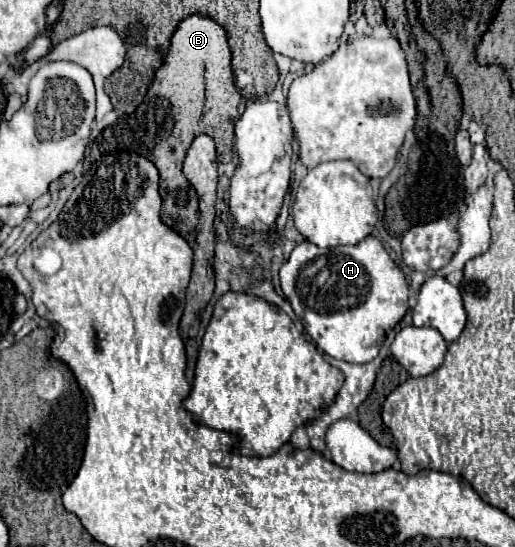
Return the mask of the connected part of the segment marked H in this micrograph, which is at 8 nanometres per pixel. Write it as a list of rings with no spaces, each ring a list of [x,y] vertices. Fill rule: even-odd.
[[[372,235],[356,245],[332,249],[320,249],[310,241],[296,245],[280,269],[280,285],[316,345],[330,357],[348,363],[376,359],[388,331],[410,307],[404,273],[382,241]]]

